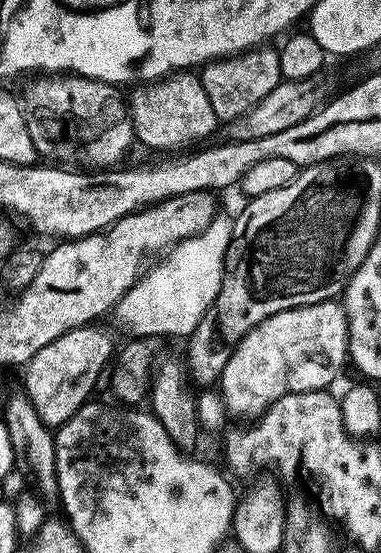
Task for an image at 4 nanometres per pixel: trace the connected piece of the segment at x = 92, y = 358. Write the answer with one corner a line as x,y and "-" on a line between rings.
82,327
67,331
59,339
44,345
24,366
24,390
33,404
35,412
46,427
60,427
75,415
81,406
90,400
101,368
114,356
115,347
109,337
97,327

